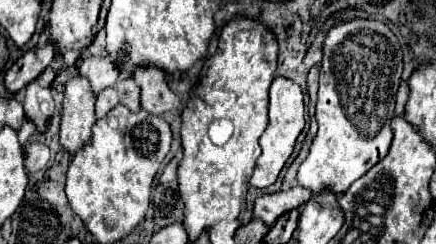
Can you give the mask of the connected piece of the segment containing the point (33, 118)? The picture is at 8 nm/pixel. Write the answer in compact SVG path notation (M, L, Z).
M32 81L26 87L24 99L22 99L22 107L26 113L26 119L30 123L34 123L38 133L46 131L46 123L54 113L54 101L52 101L52 93L46 87L40 87L36 81Z

